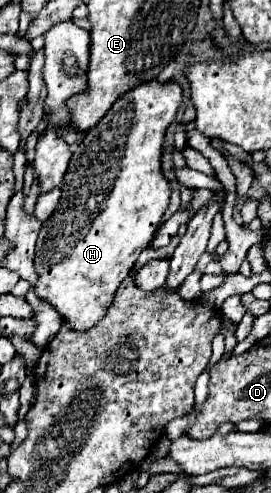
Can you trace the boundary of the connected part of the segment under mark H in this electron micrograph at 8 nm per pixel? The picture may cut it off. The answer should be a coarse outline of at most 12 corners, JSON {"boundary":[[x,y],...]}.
{"boundary":[[152,79],[84,133],[36,241],[36,295],[100,321],[170,201],[180,103]]}

